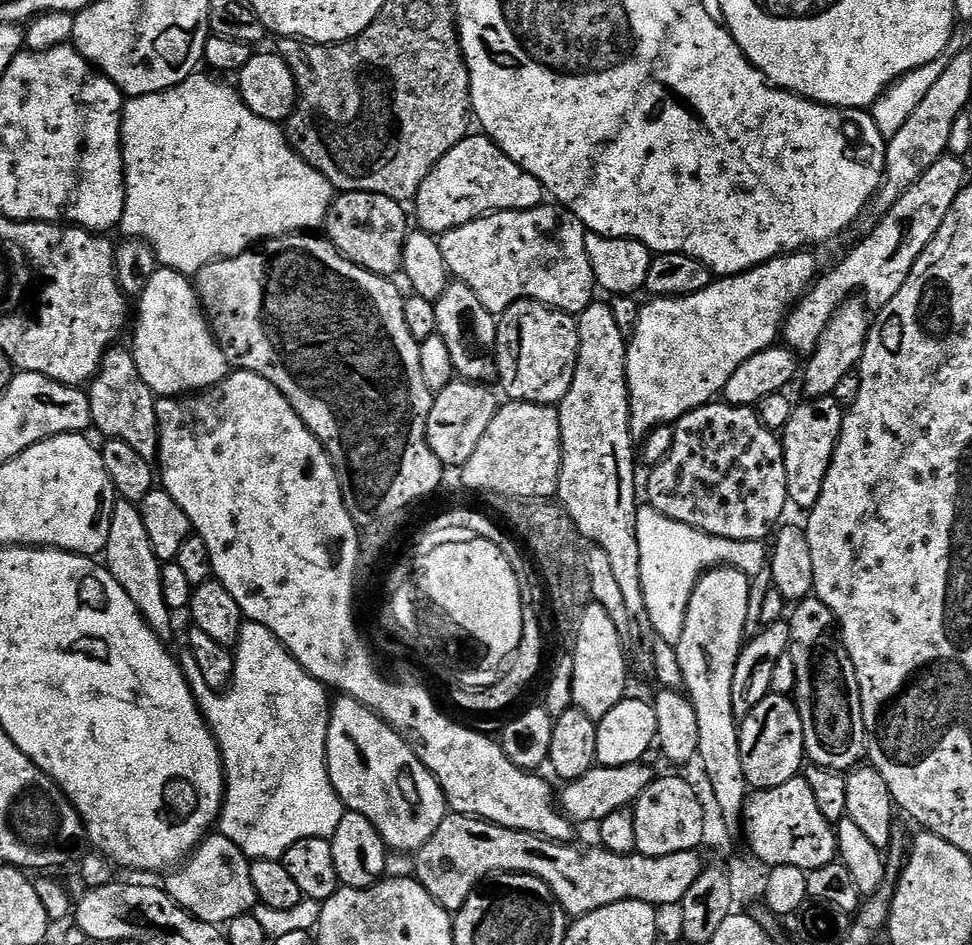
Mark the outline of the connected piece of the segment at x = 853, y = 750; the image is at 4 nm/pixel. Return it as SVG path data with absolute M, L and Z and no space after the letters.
M815 594L799 601L793 608L796 609L793 612L791 609L786 623L790 626L790 638L792 639L790 651L794 658L794 670L798 670L794 699L798 714L802 718L804 754L815 767L848 774L865 759L868 751L868 735L862 718L862 698L858 686L858 674L854 670L854 662L850 662L850 654L843 640L838 635L838 625L829 608Z

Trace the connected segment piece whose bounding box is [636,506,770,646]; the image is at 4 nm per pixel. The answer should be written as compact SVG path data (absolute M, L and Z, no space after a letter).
M651 506L637 511L638 554L642 554L642 594L646 594L646 610L657 637L674 646L684 633L686 610L694 594L694 586L705 572L727 566L745 572L749 578L757 576L770 564L770 548L763 540L731 540L706 534L666 518Z

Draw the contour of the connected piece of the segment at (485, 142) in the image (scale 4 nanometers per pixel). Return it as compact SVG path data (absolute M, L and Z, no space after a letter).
M469 134L465 136L462 142L458 142L458 146L454 146L451 148L447 154L441 158L435 166L430 170L430 174L427 178L422 182L422 186L418 190L418 194L416 195L416 199L414 201L414 207L416 207L416 216L414 212L414 220L418 223L419 231L421 232L430 232L433 234L443 234L445 232L449 232L450 230L454 230L458 226L466 226L466 222L474 222L478 218L482 218L483 216L491 216L494 212L521 212L522 210L526 210L527 208L539 208L541 204L545 203L546 193L544 191L543 186L538 182L538 178L534 178L534 174L530 174L526 170L522 170L522 166L518 166L518 162L514 162L512 159L505 154L501 148L494 141L488 139L487 136L483 134Z

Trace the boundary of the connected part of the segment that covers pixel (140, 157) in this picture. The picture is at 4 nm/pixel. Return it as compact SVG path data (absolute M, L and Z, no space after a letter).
M193 74L170 90L131 97L124 106L122 130L120 131L120 145L124 151L126 206L122 210L122 218L118 225L119 231L124 231L125 237L147 243L156 256L157 265L180 272L189 278L195 277L196 273L202 271L207 264L240 256L261 242L275 240L278 236L311 233L319 224L321 227L327 221L328 211L334 199L332 183L292 149L292 143L289 142L285 129L277 121L267 120L254 114L254 110L246 106L239 91L233 85L231 88L230 85L223 84L220 81L223 79L213 78L211 75L208 75L209 77L200 75Z

